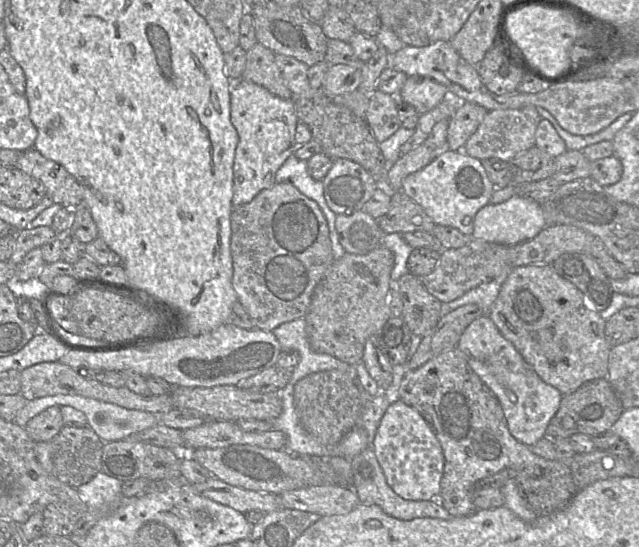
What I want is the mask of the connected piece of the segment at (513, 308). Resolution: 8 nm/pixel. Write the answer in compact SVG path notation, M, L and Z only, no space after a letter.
M550 264L513 268L488 313L483 315L492 319L541 379L563 395L576 391L585 382L607 377L611 347L605 338L606 320Z

